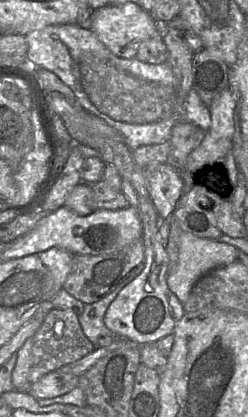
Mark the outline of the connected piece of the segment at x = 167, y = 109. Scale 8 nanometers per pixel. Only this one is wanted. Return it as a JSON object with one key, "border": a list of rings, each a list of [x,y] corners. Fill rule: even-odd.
{"border":[[[86,24],[50,25],[27,33],[25,39],[28,44],[28,63],[57,75],[73,91],[82,109],[103,119],[116,129],[130,150],[169,141],[173,126],[181,120],[205,131],[210,128],[211,117],[208,107],[193,89],[189,91],[184,101],[179,99],[178,81],[167,63],[148,64],[136,57],[120,58],[114,55]]]}

